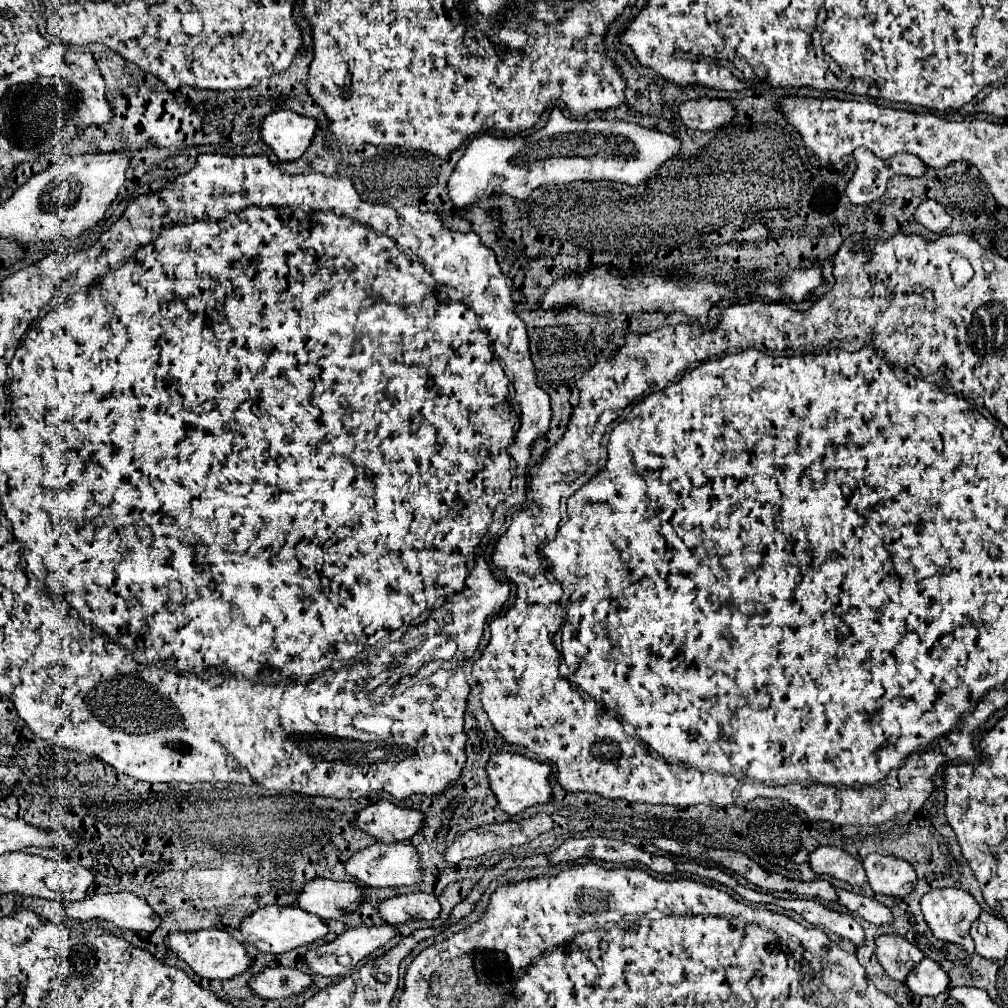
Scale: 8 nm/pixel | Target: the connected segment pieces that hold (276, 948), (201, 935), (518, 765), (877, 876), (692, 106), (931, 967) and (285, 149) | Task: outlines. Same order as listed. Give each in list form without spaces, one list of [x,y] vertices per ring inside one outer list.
[[[277,904],[263,906],[263,908],[251,912],[249,916],[245,916],[241,920],[239,930],[241,930],[241,934],[245,934],[247,942],[251,942],[259,952],[265,952],[265,954],[281,954],[281,952],[293,950],[297,946],[309,944],[317,938],[323,938],[327,934],[327,926],[319,916],[313,916],[305,910],[301,910],[299,906],[277,906]]]
[[[195,930],[195,932],[175,932],[165,938],[165,946],[173,950],[181,960],[185,960],[195,974],[209,978],[209,980],[227,980],[251,966],[251,958],[245,952],[245,946],[239,944],[229,932],[225,930]]]
[[[505,752],[505,754],[493,754],[485,766],[485,772],[489,786],[499,802],[499,808],[511,816],[519,814],[521,810],[533,804],[545,804],[551,800],[551,788],[549,788],[551,766],[545,762],[537,762],[515,752]]]
[[[869,854],[863,860],[873,892],[889,896],[907,896],[915,888],[915,870],[907,860],[883,854]]]
[[[695,98],[681,104],[679,116],[687,128],[705,132],[733,122],[737,110],[733,102],[725,98]]]
[[[923,958],[907,974],[905,984],[909,986],[909,990],[913,994],[919,994],[919,996],[937,996],[937,994],[941,994],[947,988],[949,976],[947,976],[947,972],[937,962],[933,962],[931,958]]]
[[[279,110],[263,118],[261,140],[275,152],[279,162],[293,162],[309,148],[317,122],[313,118]]]

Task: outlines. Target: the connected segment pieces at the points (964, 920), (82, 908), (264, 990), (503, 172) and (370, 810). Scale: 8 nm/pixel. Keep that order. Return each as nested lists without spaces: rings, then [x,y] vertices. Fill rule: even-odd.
[[[935,888],[921,898],[921,912],[935,938],[959,944],[969,954],[973,952],[969,928],[977,920],[981,906],[967,890]]]
[[[129,892],[119,894],[89,894],[81,902],[63,902],[65,914],[71,920],[105,920],[121,930],[153,932],[159,926],[159,918],[151,906]]]
[[[273,966],[255,974],[253,980],[249,980],[249,988],[257,998],[277,1000],[303,992],[311,982],[311,974],[283,966]]]
[[[559,108],[551,112],[547,126],[529,138],[495,138],[477,136],[469,142],[463,158],[457,162],[447,190],[455,208],[467,208],[477,198],[493,194],[527,200],[529,194],[547,184],[569,184],[575,180],[607,180],[629,186],[645,186],[657,174],[663,162],[677,156],[681,140],[675,134],[643,128],[621,120],[571,120]]]
[[[375,800],[367,808],[359,810],[353,818],[353,826],[377,842],[395,844],[411,840],[411,836],[423,826],[423,814],[391,804],[389,800]]]

